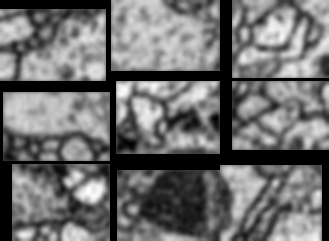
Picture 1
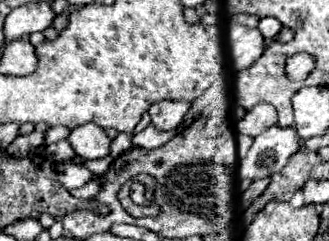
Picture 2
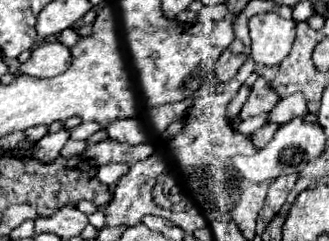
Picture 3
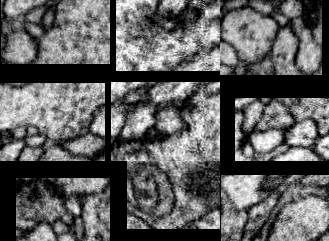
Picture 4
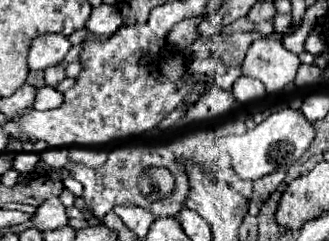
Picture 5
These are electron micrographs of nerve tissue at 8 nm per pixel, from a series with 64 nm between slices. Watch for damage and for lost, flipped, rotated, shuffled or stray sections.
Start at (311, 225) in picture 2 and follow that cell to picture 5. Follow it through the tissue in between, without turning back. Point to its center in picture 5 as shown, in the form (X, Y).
(310, 197)

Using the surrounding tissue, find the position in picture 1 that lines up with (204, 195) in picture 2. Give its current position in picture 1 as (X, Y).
(194, 205)

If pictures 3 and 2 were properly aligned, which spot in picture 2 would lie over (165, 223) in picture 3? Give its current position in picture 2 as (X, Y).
(139, 228)

